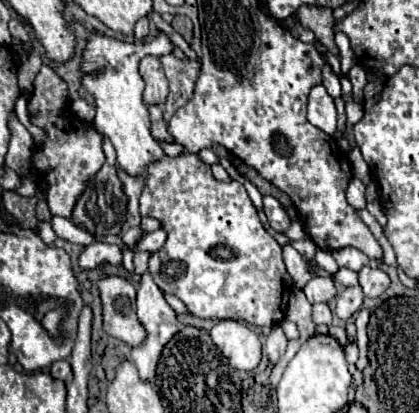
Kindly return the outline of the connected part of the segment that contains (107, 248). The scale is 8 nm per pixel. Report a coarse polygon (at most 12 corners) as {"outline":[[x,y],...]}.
{"outline":[[91,244],[79,254],[79,266],[121,264],[121,246]]}

